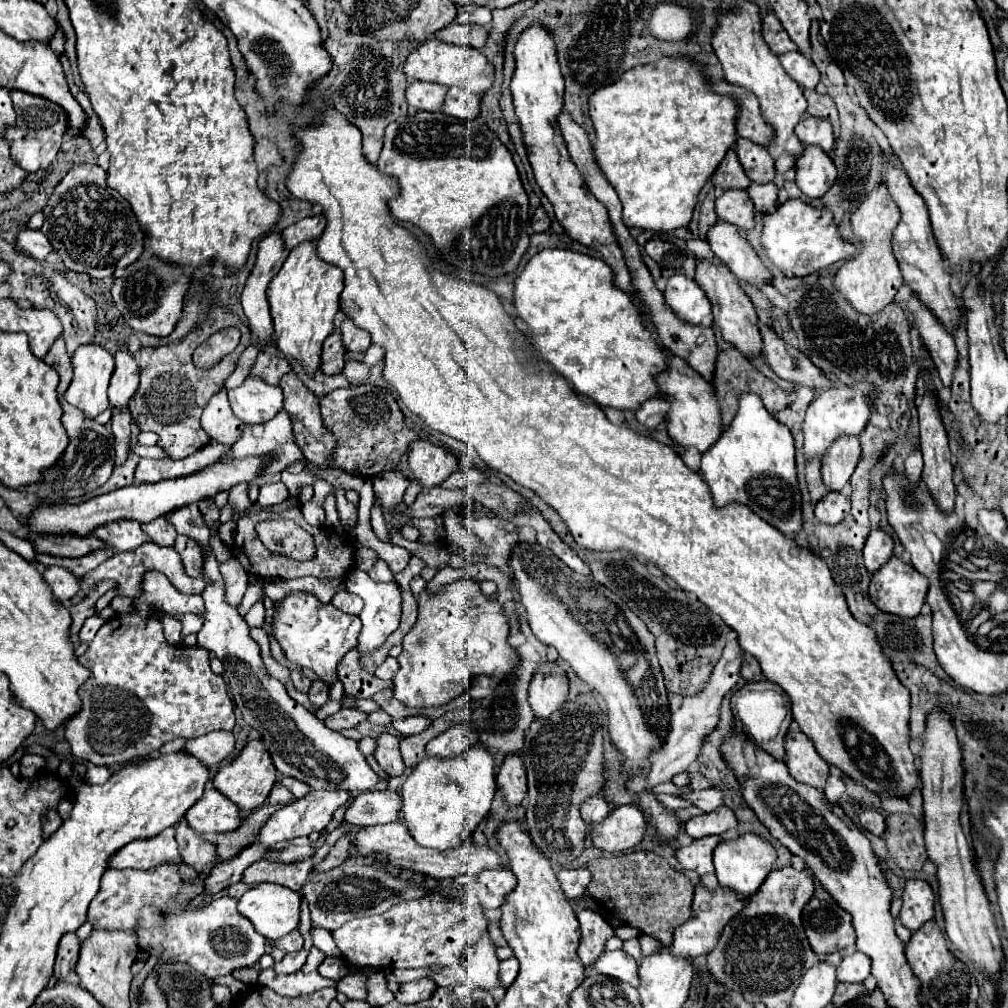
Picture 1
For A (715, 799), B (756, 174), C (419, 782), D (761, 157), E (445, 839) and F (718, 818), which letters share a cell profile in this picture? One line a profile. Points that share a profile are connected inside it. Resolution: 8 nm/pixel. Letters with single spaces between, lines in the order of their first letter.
A
B D
C E
F

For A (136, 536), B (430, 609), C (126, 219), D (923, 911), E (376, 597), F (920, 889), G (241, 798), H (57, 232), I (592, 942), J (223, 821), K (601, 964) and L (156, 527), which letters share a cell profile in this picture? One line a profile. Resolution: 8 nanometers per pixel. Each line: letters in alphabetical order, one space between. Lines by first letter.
A
B
C H
D F
E
G
I
J
K
L

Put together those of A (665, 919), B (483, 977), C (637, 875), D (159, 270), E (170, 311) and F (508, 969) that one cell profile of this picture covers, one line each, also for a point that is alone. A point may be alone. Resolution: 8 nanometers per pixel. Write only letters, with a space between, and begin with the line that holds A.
A C
B
D E
F

